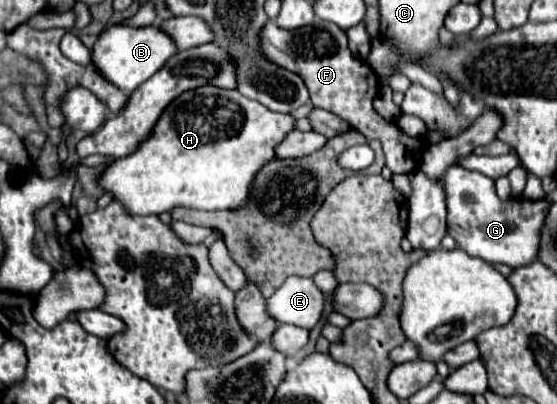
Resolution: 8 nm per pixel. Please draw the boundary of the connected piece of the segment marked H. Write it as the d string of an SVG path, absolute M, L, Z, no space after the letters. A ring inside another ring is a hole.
M214 85L198 87L174 99L156 123L152 137L132 155L108 165L98 183L104 191L112 191L114 199L122 199L132 215L160 215L164 211L172 211L174 207L192 207L202 211L238 209L246 205L256 173L276 159L276 147L294 127L296 119L292 115L274 113L238 91Z

